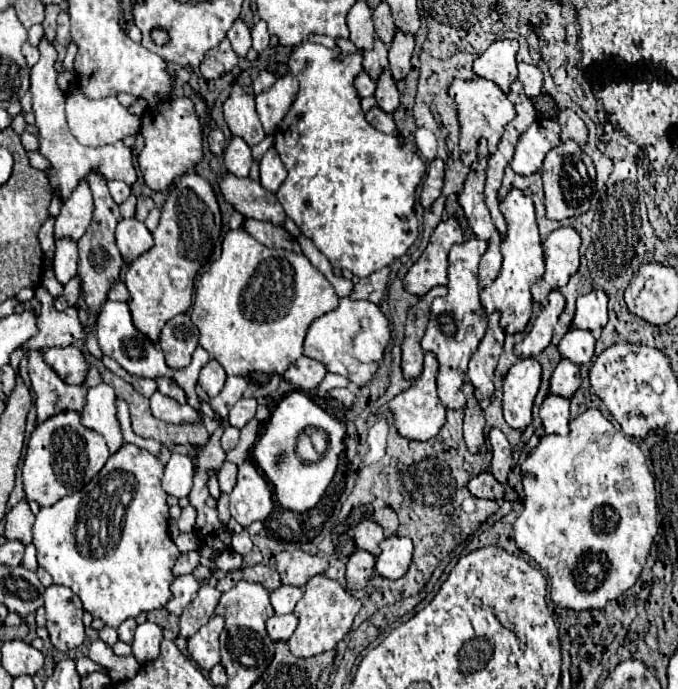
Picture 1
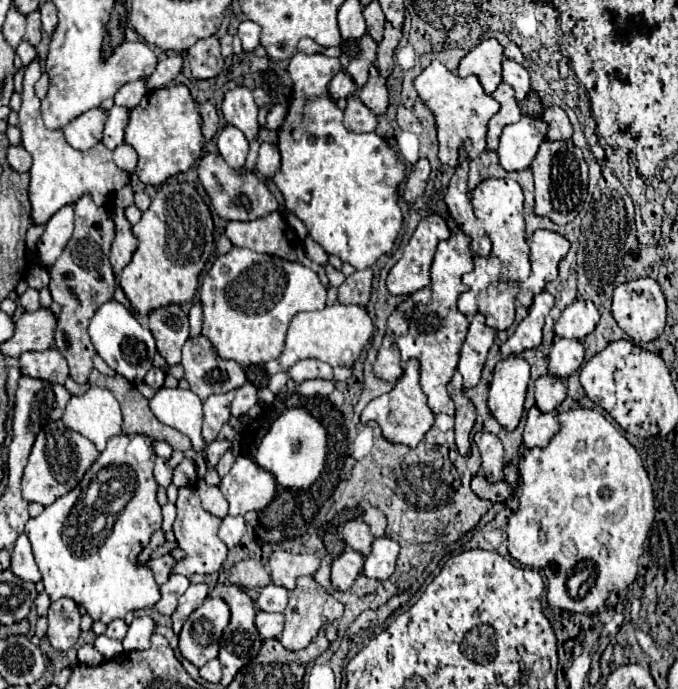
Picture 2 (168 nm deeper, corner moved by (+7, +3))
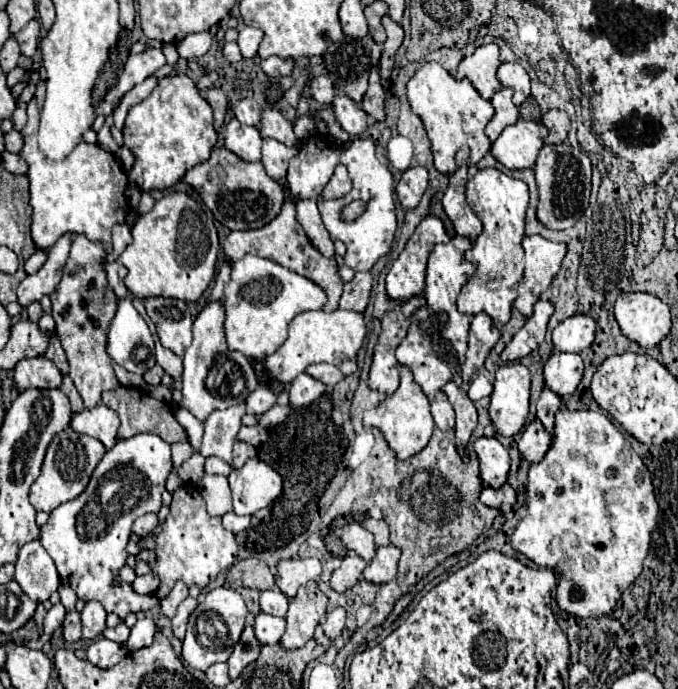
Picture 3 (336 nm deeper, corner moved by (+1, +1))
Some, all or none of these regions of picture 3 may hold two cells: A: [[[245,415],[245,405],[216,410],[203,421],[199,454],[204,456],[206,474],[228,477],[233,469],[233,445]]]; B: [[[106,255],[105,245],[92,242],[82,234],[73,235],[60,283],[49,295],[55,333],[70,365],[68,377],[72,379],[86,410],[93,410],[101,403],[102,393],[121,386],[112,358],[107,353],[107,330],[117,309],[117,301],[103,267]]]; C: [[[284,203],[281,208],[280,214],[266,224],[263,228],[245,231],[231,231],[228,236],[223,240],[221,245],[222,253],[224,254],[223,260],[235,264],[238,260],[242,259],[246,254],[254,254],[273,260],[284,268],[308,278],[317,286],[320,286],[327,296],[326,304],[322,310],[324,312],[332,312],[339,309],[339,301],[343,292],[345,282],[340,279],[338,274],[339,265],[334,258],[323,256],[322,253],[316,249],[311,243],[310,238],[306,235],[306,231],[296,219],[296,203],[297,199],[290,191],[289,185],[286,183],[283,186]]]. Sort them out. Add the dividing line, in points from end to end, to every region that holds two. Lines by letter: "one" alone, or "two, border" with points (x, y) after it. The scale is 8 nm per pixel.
A: two, border (204, 458), (211, 455), (217, 456), (232, 467)
B: one
C: one

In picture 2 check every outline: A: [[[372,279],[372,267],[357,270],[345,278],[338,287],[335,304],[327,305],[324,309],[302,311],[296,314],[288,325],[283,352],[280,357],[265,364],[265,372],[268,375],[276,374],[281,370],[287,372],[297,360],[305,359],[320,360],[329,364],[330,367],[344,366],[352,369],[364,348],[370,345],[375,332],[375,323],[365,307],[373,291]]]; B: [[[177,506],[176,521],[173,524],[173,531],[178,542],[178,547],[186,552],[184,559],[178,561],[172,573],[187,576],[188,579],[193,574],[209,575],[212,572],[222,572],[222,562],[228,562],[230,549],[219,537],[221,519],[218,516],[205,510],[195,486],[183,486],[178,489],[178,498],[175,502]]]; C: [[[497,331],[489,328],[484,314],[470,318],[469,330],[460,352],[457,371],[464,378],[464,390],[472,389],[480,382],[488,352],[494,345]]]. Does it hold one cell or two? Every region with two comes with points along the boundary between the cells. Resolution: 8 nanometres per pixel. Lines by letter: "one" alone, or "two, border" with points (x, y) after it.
A: two, border (337, 301), (351, 303), (364, 306)
B: one
C: one

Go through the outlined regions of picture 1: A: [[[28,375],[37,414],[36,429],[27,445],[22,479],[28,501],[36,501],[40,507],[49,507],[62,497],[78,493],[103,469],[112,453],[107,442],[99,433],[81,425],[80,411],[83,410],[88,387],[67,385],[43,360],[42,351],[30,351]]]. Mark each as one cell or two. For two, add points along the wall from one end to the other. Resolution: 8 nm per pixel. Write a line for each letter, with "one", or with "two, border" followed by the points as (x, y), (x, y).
A: two, border (79, 413), (75, 410), (64, 410), (61, 413), (53, 414), (36, 426)

